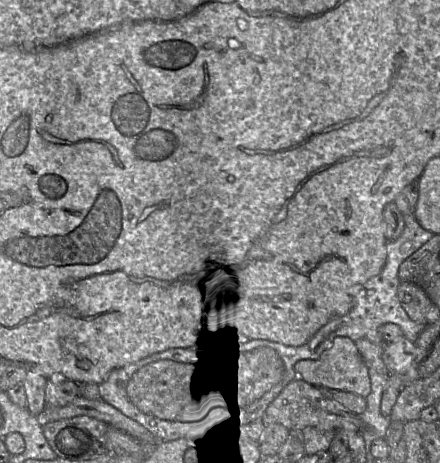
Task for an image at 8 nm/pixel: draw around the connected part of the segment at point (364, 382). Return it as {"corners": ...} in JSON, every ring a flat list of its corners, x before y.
{"corners":[[337,337,320,359,300,361,298,369,301,378,316,387,351,392,365,399,374,391,374,374,364,362,355,341,347,337]]}

